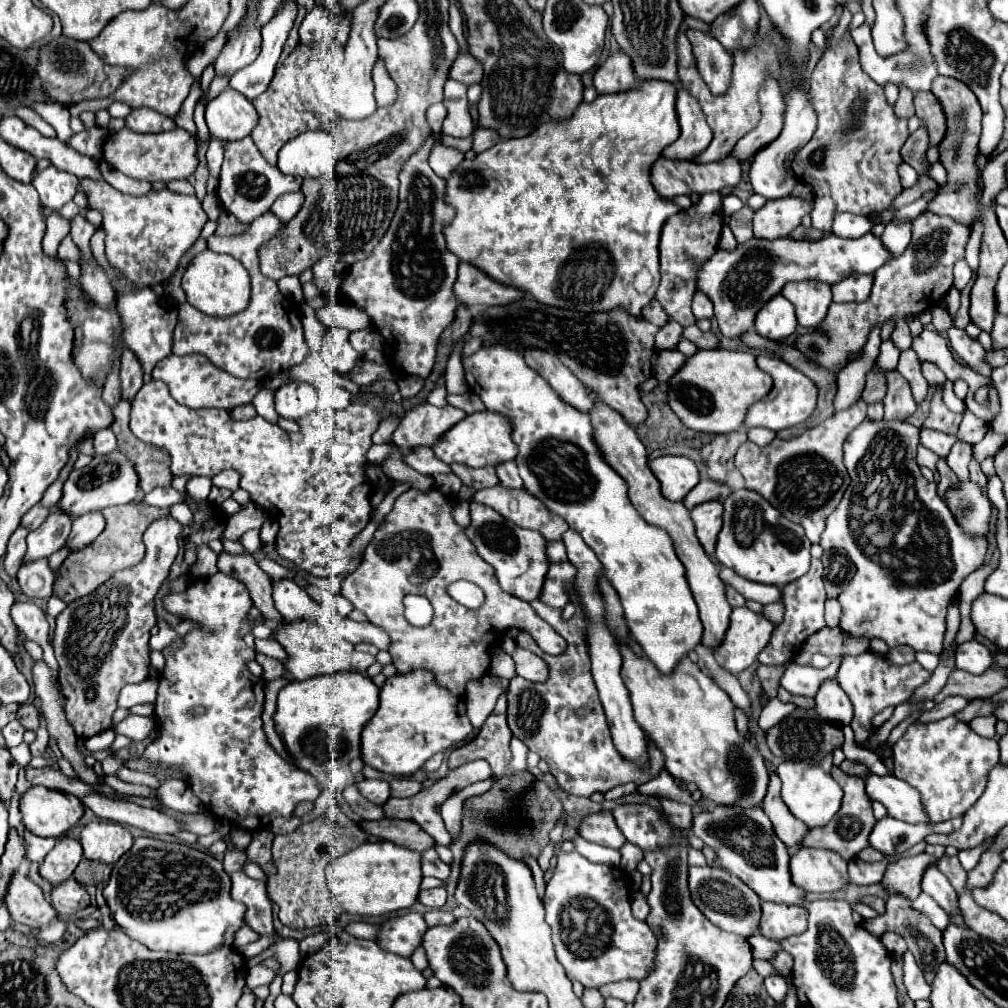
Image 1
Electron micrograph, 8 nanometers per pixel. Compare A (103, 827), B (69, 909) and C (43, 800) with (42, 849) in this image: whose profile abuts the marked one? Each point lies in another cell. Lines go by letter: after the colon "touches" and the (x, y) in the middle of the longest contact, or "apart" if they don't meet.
A: apart
B: apart
C: touches (40, 836)

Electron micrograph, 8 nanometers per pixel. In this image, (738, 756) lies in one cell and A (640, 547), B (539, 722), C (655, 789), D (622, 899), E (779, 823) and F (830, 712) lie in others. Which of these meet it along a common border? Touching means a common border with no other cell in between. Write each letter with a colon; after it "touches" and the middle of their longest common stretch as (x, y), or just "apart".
A: touches (659, 670)
B: touches (659, 751)
C: touches (669, 772)
D: apart
E: touches (766, 789)
F: apart

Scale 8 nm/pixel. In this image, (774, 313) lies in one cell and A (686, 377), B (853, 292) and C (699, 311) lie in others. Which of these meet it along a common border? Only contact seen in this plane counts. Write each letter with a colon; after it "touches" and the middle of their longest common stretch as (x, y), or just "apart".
A: apart
B: apart
C: apart

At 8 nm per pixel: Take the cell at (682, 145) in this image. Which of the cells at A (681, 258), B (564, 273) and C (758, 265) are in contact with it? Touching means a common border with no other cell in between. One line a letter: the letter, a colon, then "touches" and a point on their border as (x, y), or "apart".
A: apart
B: touches (678, 123)
C: apart

